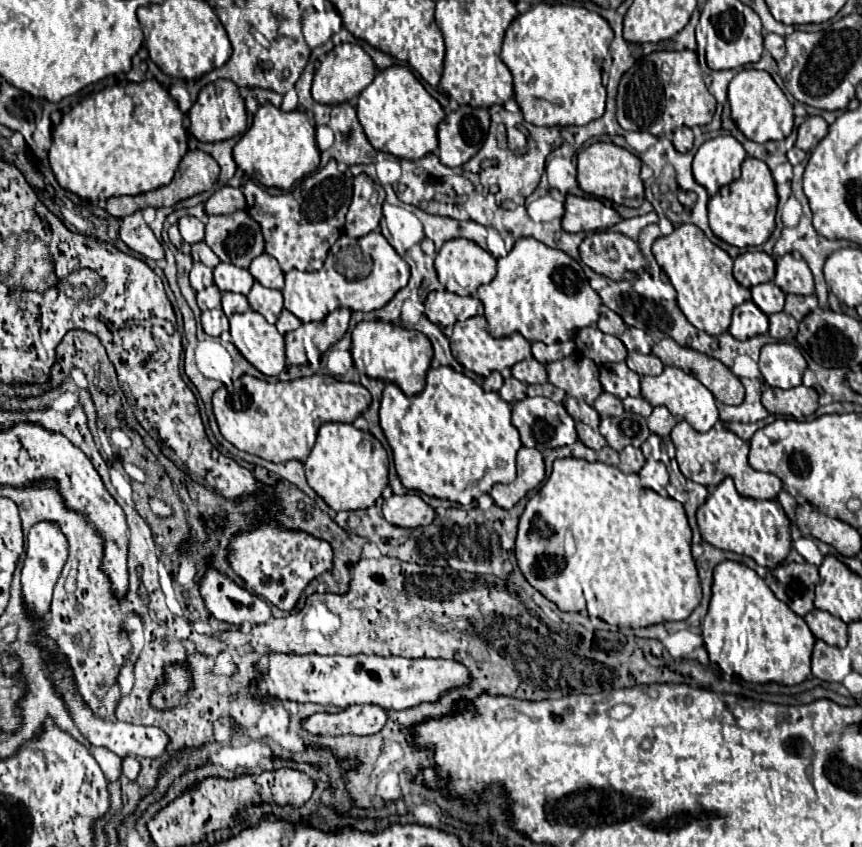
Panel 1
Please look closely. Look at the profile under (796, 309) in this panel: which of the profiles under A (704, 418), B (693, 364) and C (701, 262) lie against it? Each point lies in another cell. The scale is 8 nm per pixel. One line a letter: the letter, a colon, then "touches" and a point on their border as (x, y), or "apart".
A: apart
B: apart
C: apart

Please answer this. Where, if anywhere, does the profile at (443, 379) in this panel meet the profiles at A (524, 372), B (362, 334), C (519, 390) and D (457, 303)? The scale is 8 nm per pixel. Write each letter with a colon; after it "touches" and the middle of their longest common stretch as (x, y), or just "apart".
A: apart
B: touches (404, 392)
C: touches (504, 400)
D: apart

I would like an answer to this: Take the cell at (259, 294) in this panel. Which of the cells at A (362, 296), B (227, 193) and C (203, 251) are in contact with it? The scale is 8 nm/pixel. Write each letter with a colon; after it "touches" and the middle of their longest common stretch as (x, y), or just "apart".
A: touches (283, 298)
B: apart
C: apart

